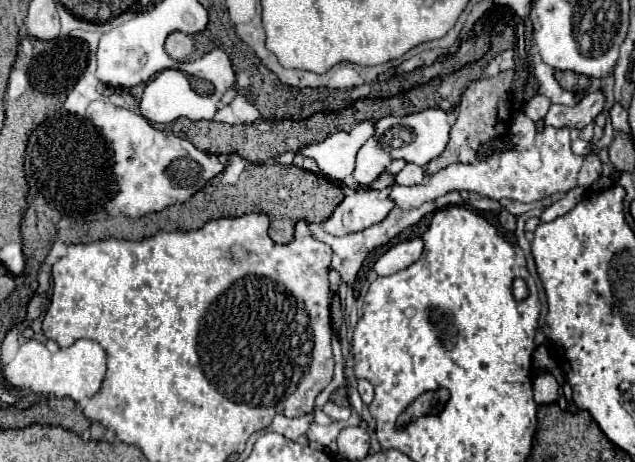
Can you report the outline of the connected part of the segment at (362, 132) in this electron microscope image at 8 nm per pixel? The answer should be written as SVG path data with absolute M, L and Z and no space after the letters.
M358 123L350 133L338 131L320 143L304 147L300 153L318 163L320 173L332 181L344 181L354 171L356 151L374 135L374 123Z

